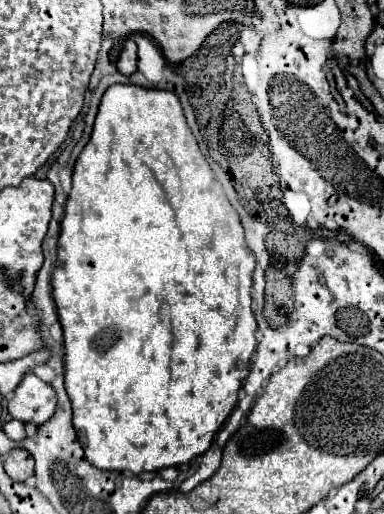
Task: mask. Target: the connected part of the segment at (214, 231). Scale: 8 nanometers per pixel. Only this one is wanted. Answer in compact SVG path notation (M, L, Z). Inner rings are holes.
M126 84L110 86L102 96L90 142L86 144L86 148L74 164L72 190L64 206L64 220L60 224L58 262L52 274L52 294L64 330L66 392L74 410L74 428L92 466L110 472L132 472L138 476L142 472L156 472L168 466L188 464L212 446L214 434L220 430L224 420L238 404L238 392L242 380L248 376L250 358L256 350L258 324L250 310L252 274L254 252L246 246L238 212L228 202L222 184L216 180L206 158L202 156L198 142L186 124L180 100L166 90L142 90L138 86ZM174 366L190 366L194 370L192 376L198 376L198 382L178 382Z

